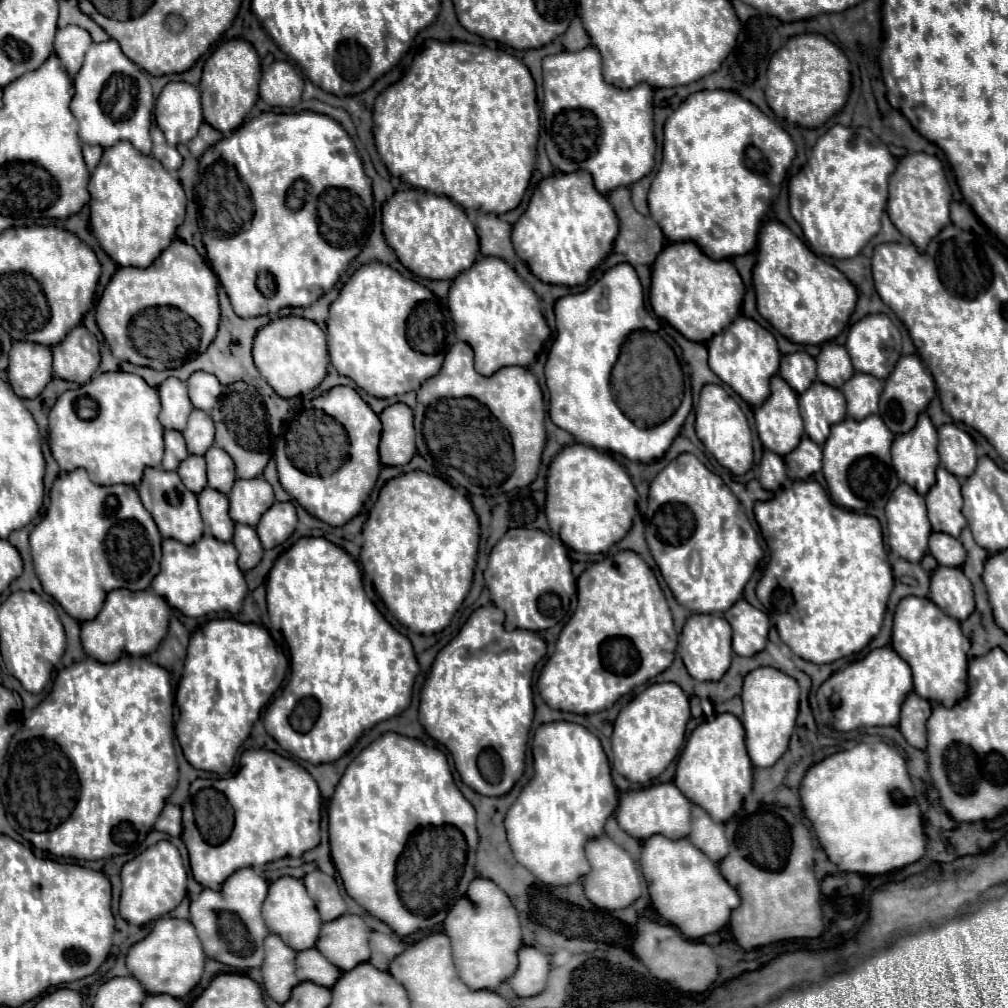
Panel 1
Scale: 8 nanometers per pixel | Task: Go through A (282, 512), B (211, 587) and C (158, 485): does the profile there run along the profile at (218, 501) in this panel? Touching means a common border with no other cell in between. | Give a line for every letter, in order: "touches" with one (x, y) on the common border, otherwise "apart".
A: apart
B: touches (217, 538)
C: touches (200, 513)

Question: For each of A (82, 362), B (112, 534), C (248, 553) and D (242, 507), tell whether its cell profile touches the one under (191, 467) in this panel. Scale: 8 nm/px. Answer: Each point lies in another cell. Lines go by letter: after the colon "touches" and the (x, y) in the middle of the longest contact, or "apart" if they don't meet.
A: apart
B: apart
C: apart
D: apart

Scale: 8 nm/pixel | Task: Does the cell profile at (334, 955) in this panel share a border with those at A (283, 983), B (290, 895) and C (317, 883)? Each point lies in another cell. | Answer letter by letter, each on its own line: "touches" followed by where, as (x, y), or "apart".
A: apart
B: touches (318, 935)
C: touches (336, 918)

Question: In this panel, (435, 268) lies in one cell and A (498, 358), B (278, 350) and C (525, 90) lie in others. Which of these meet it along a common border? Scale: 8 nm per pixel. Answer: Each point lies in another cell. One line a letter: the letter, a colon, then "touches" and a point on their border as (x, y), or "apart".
A: touches (467, 269)
B: apart
C: touches (439, 194)

